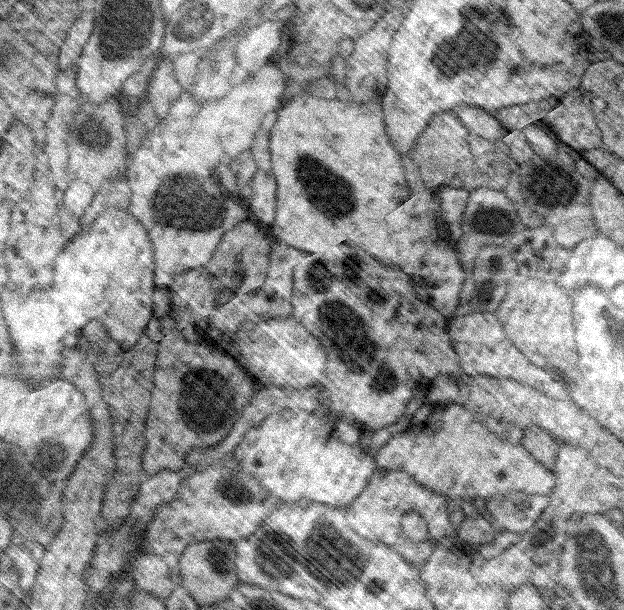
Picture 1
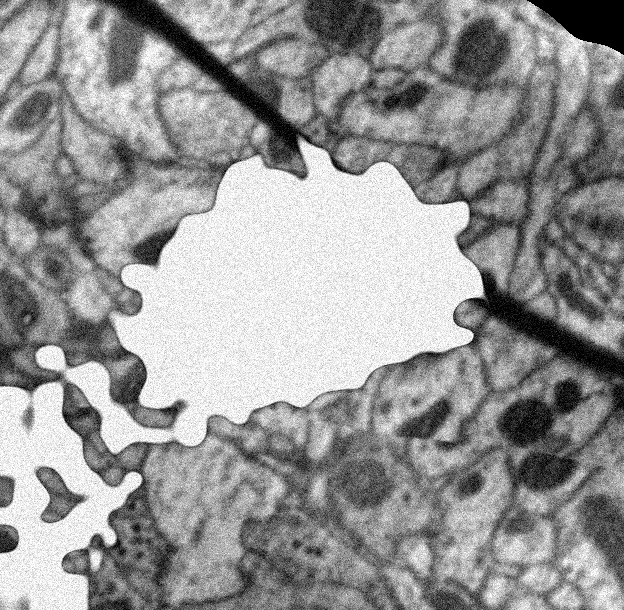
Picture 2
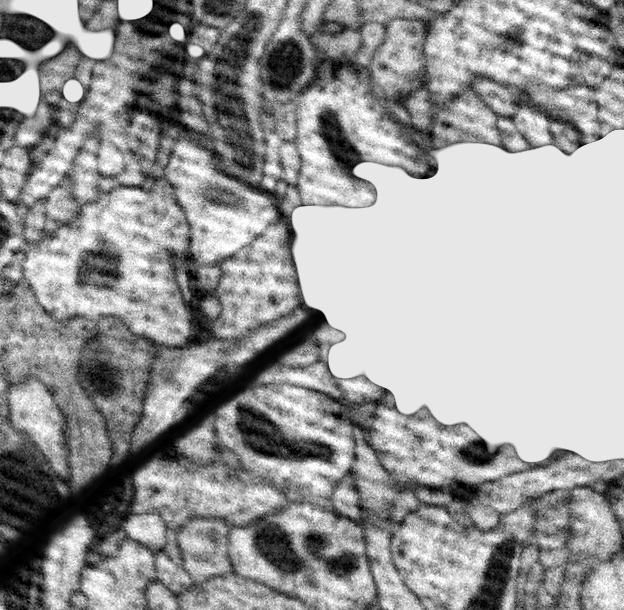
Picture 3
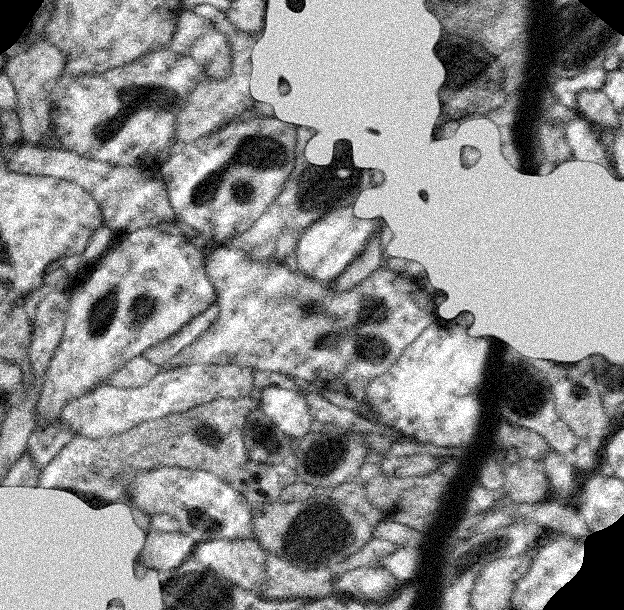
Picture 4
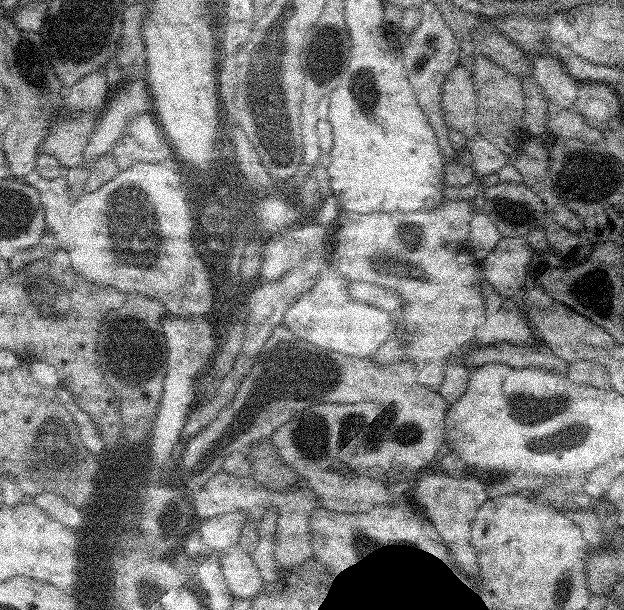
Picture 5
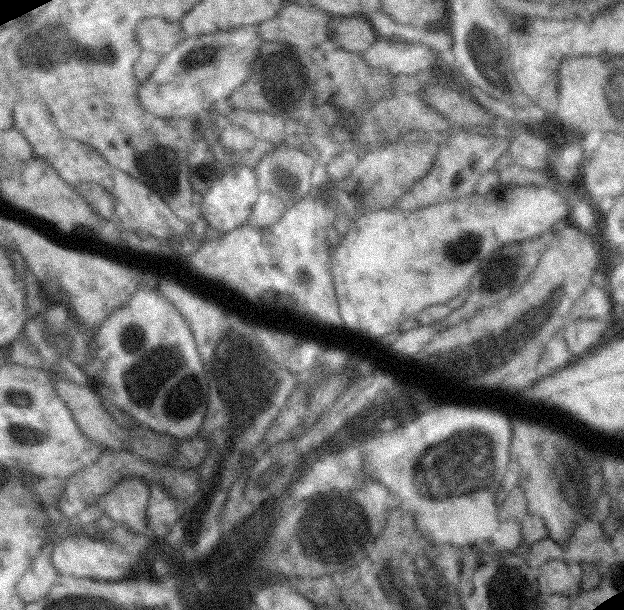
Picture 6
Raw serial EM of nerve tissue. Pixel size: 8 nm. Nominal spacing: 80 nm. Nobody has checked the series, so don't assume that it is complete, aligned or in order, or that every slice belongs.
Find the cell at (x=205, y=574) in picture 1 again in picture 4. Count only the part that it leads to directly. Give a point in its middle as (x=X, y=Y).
(x=195, y=37)

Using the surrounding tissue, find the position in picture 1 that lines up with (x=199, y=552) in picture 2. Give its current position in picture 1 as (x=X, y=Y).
(x=50, y=294)

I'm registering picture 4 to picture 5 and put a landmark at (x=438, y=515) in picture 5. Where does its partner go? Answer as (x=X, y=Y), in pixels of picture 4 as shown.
(x=117, y=172)

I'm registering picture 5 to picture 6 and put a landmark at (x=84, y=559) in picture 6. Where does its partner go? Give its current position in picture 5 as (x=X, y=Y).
(x=237, y=565)

